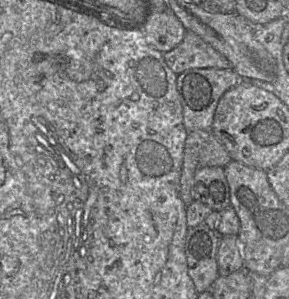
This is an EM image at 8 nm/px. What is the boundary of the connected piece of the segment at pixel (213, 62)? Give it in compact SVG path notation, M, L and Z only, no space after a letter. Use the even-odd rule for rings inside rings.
M186 32L175 48L162 53L166 64L176 75L189 69L231 68L226 57L193 32Z

